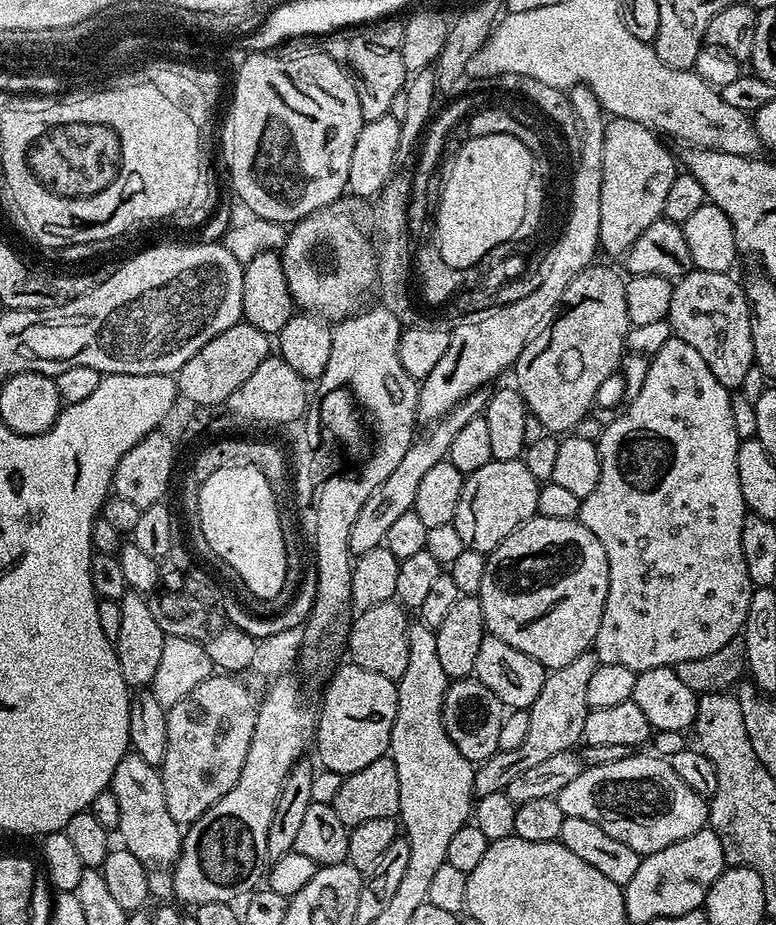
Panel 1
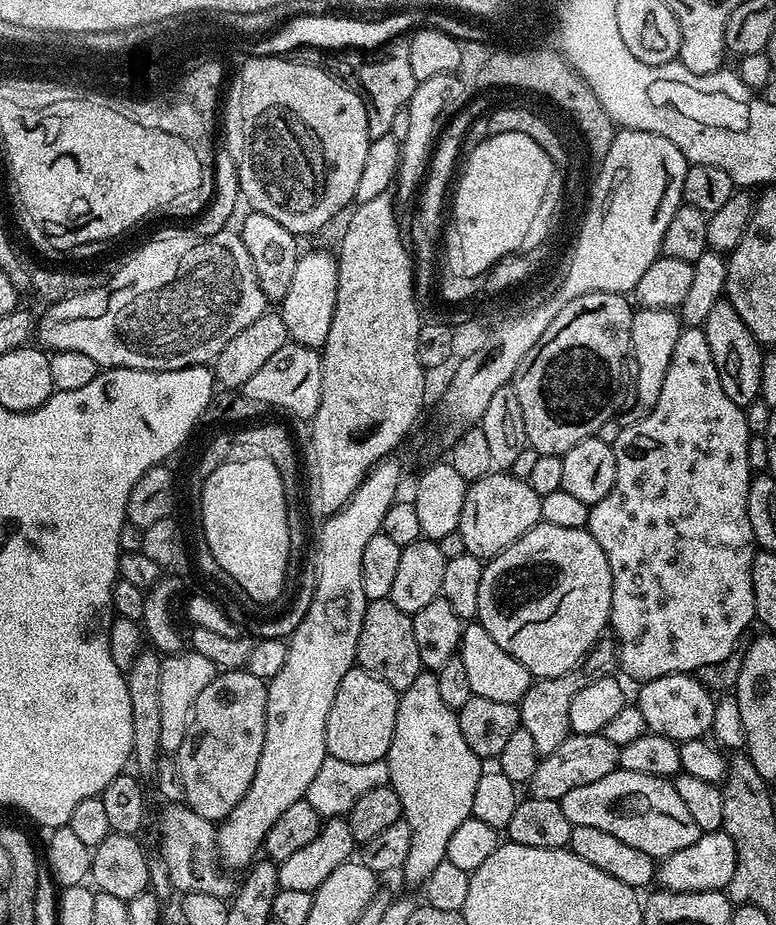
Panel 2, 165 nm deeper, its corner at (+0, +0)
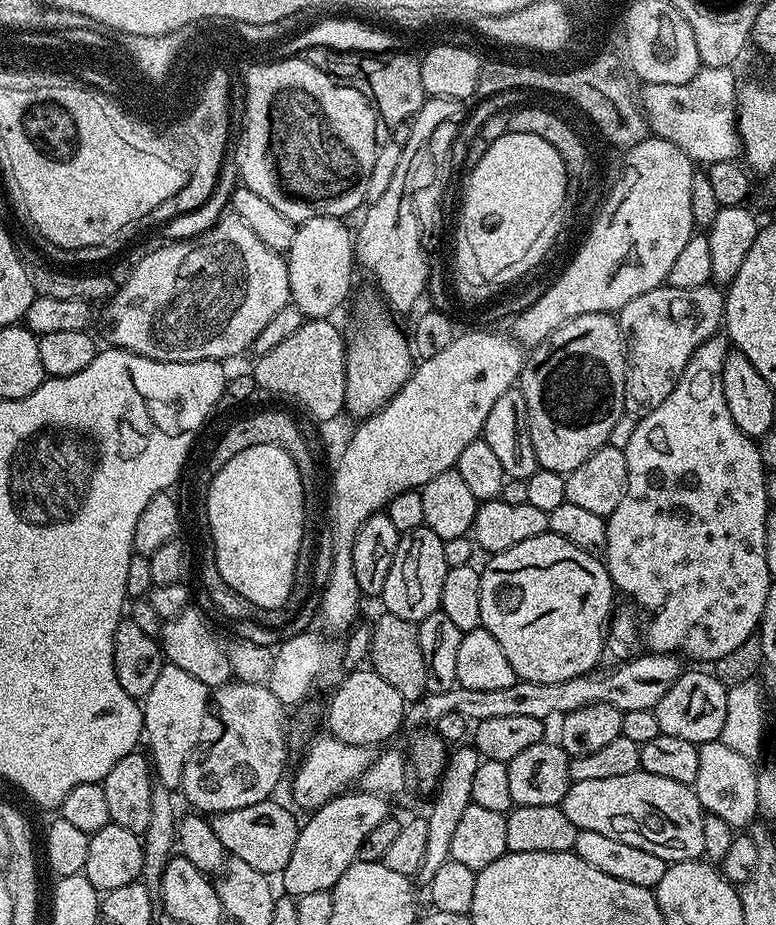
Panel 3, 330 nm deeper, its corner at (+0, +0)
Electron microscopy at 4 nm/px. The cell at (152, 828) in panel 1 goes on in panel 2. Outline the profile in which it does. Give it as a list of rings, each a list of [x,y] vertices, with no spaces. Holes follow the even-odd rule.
[[[165,803],[160,812],[160,852],[159,859],[163,860],[166,870],[170,874],[170,882],[177,893],[197,892],[198,894],[214,894],[218,898],[227,901],[235,896],[238,887],[237,881],[231,880],[229,873],[220,863],[220,855],[216,849],[217,825],[211,820],[202,818],[194,809],[187,804]]]

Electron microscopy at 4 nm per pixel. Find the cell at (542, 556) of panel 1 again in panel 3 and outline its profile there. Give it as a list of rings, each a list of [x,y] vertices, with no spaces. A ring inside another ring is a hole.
[[[549,530],[487,559],[488,565],[480,568],[480,622],[487,632],[494,634],[494,642],[502,646],[502,654],[506,654],[510,666],[514,666],[516,677],[530,682],[566,682],[566,678],[588,675],[601,663],[606,629],[614,611],[612,579],[601,557],[578,550],[578,546]]]

